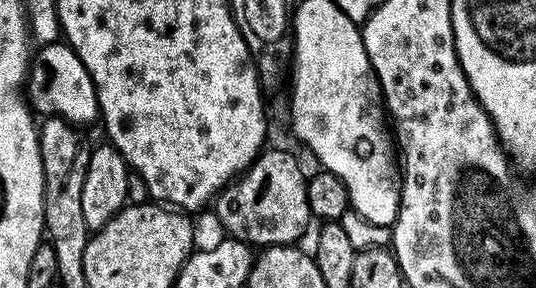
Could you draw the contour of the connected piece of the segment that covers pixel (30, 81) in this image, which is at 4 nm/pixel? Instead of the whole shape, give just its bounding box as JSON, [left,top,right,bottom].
[25,42,100,126]

